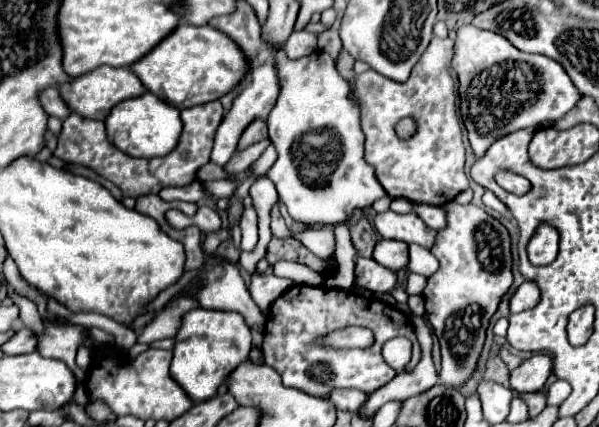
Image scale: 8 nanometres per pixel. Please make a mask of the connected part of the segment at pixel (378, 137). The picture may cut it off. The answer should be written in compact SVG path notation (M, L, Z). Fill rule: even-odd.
M433 38L421 60L415 64L407 82L391 82L375 70L367 70L357 76L357 98L361 108L361 126L365 132L365 160L375 168L375 176L391 198L407 198L413 204L433 204L445 206L457 194L469 188L469 180L463 172L465 164L465 148L461 138L461 124L457 116L457 88L455 80L449 72L453 58L453 40L451 38ZM401 118L413 118L417 130L411 138L401 140L395 136L395 124Z

